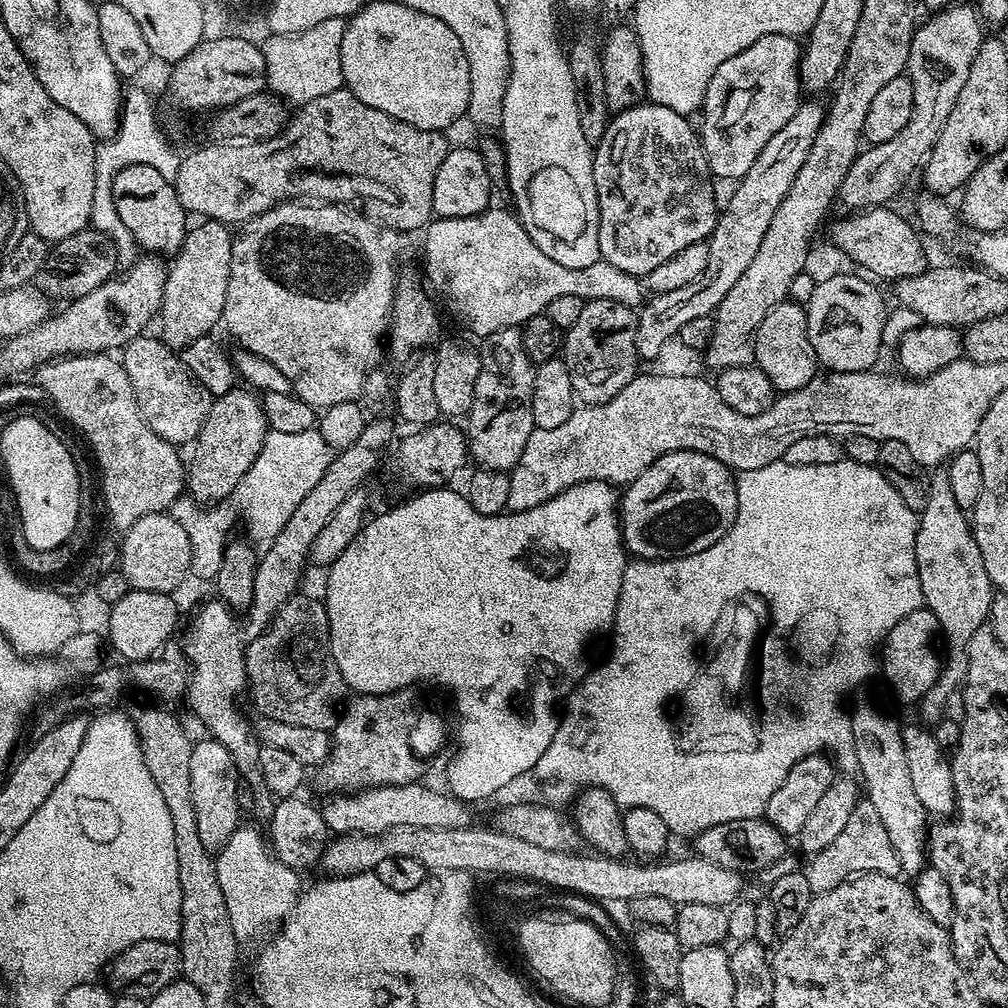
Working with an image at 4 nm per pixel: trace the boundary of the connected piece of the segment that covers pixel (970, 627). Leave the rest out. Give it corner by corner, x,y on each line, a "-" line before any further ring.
944,470
933,471
928,480
926,506
924,511
919,513
916,526
916,565
925,605
936,615
936,620
940,623
943,643
945,640
949,644
948,656
946,652
942,660
940,676
934,682
934,686
930,686
930,690
926,690
926,694
918,702
921,716
919,719
925,725
935,726
945,719
944,707
951,702
952,695
955,692
957,695
964,687
964,679
968,673
968,643
974,635
974,630
985,627
990,602
994,595
992,579
986,574
986,566
982,562
982,550
978,550
976,535
972,533
969,513
962,506
958,506
950,490
950,478

